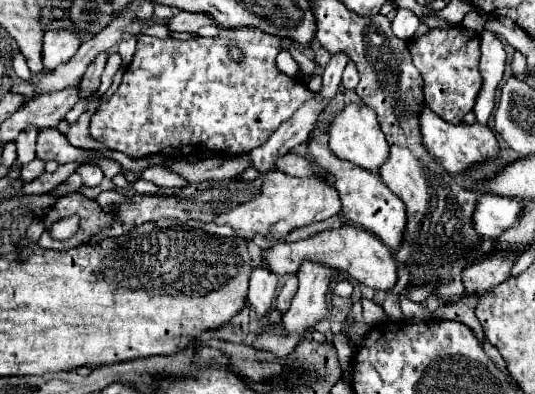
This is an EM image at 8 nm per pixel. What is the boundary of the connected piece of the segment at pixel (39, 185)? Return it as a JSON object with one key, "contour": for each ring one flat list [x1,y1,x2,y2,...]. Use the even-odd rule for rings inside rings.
{"contour":[[67,163,67,165,59,165,55,173,43,173,39,175,35,181,31,183,25,183,23,185,23,193,29,193,29,195,41,195,41,193,49,193,53,189,57,189,59,185,63,185,69,175,73,175,77,171,81,163]]}

